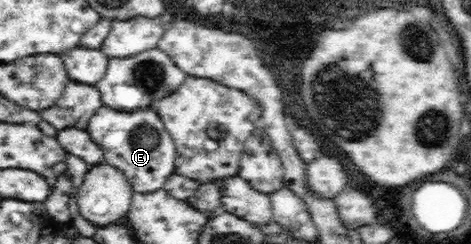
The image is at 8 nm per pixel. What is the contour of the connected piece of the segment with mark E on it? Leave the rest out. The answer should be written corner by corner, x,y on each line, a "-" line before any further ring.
102,105
85,127
90,139
104,151
103,162
127,176
134,193
148,193
164,188
174,173
176,149
161,117
152,108
134,112
116,111

